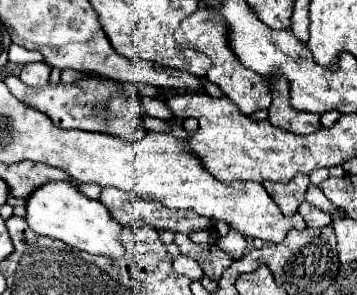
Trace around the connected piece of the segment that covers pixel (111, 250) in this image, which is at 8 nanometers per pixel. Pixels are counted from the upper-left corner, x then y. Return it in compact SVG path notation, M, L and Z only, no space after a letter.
M50 180L36 188L26 200L26 222L36 234L62 240L68 246L74 246L88 254L124 258L128 246L134 244L130 230L124 230L116 220L110 218L108 210L98 200L82 196L78 188L68 180Z

